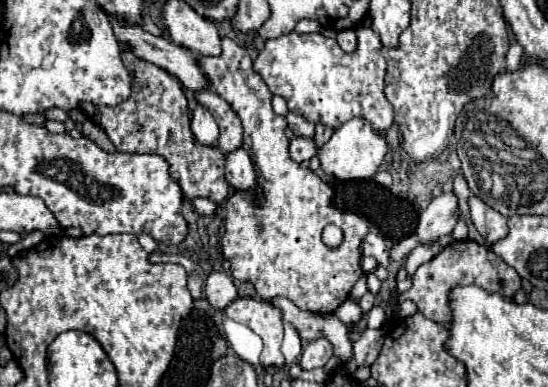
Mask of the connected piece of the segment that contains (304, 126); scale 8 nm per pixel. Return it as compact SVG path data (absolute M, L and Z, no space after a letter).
M290 112L286 116L286 120L288 120L288 128L296 136L304 136L304 138L312 138L314 136L314 124L310 120L306 120L306 118L302 118L302 116L294 114L294 112Z

